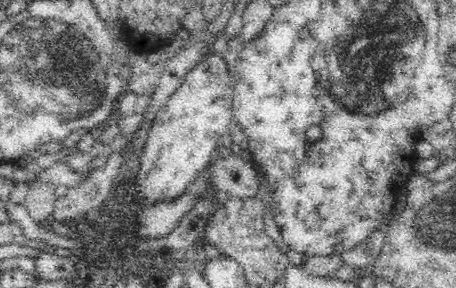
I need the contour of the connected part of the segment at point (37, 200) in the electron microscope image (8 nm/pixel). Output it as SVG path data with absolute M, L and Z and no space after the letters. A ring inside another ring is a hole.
M41 181L29 186L24 204L34 221L43 223L50 220L58 197L56 187Z

